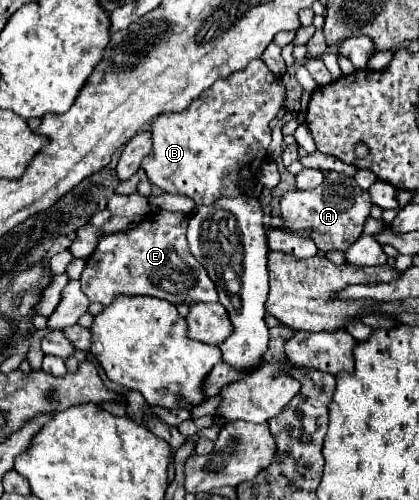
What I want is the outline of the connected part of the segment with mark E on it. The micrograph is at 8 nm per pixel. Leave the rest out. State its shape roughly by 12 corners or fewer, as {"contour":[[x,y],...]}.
{"contour":[[149,213],[101,237],[81,273],[91,303],[151,295],[215,303],[189,217]]}

